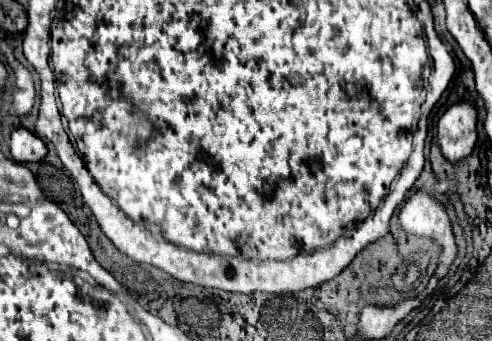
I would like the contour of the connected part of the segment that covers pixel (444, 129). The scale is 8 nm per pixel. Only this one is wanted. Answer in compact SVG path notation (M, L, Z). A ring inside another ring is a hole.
M470 102L450 106L438 120L438 146L442 156L458 164L466 160L476 146L476 108Z

